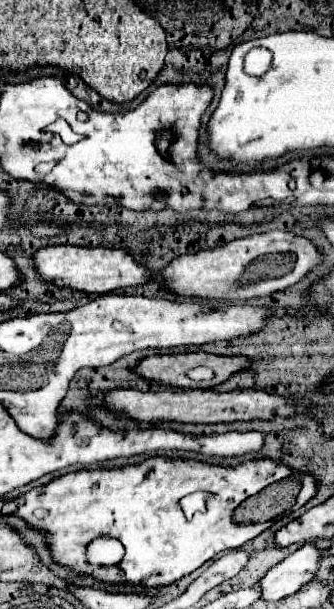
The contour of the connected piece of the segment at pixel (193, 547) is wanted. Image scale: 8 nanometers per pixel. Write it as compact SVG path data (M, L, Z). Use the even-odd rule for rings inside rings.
M149 458L135 466L125 468L113 468L113 470L79 470L73 474L65 474L61 478L51 480L49 484L41 488L33 488L27 494L19 496L19 516L29 522L29 526L37 532L45 532L47 548L51 552L51 558L67 568L69 572L77 570L89 570L83 558L83 550L87 542L99 534L111 534L121 538L125 546L125 558L121 566L125 568L125 576L129 578L129 584L139 584L145 588L161 588L177 582L179 578L191 574L199 566L203 566L213 556L229 550L239 548L247 540L259 536L263 530L271 526L271 522L265 524L233 524L233 510L249 496L257 494L265 486L283 480L291 476L291 468L283 464L275 464L271 460L249 460L239 464L237 468L223 468L223 466L211 466L201 464L193 460L167 460L167 458ZM193 492L211 492L213 498L207 502L207 530L195 530L189 520L185 520L183 512L179 510L179 500Z

